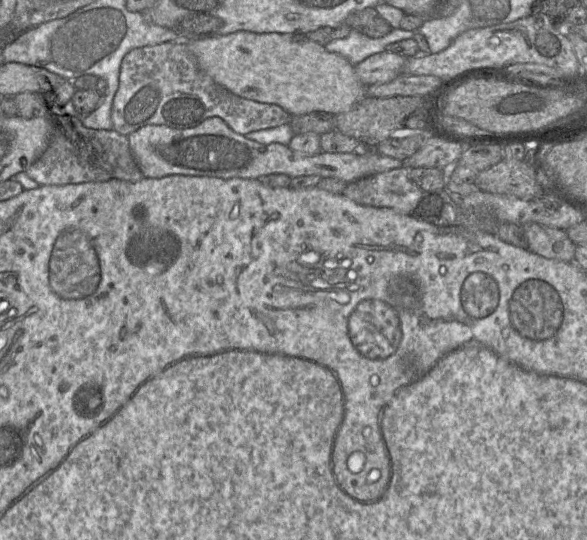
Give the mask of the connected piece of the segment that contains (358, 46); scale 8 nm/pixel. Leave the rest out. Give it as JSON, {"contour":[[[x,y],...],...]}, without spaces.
{"contour":[[[402,28],[392,29],[389,34],[380,38],[371,38],[351,29],[347,37],[327,43],[325,49],[345,57],[352,65],[356,66],[371,55],[385,51],[390,44],[413,37],[414,32]]]}

